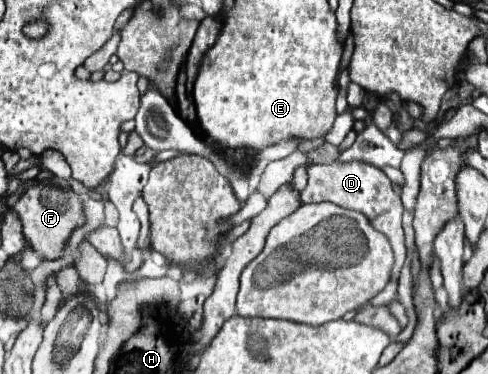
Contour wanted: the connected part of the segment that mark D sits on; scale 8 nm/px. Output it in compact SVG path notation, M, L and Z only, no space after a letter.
M330 163L330 165L312 165L308 169L308 185L302 191L302 203L320 203L330 201L346 209L354 209L364 213L372 227L380 233L384 233L394 249L394 267L392 267L392 279L400 279L402 265L406 261L406 243L404 243L404 229L402 229L402 213L404 205L400 199L400 193L394 189L392 181L374 165L368 163Z

